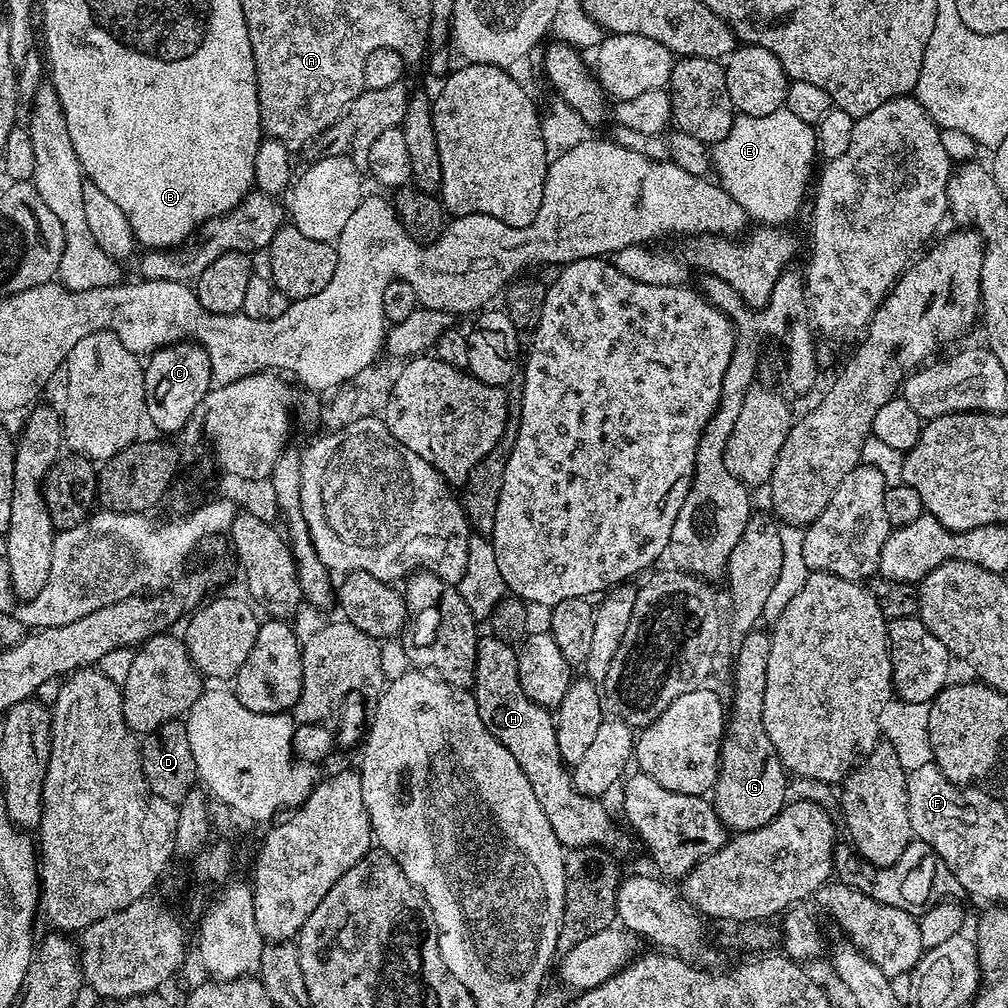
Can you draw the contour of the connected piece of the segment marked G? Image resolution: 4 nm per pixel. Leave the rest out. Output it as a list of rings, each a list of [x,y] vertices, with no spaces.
[[[756,626],[743,633],[742,639],[744,641],[736,652],[736,662],[732,666],[732,704],[730,700],[720,742],[720,769],[710,793],[716,819],[732,834],[754,832],[771,823],[785,806],[784,795],[788,792],[790,781],[778,750],[774,750],[774,742],[770,742],[766,734],[762,718],[771,635],[763,627]]]

